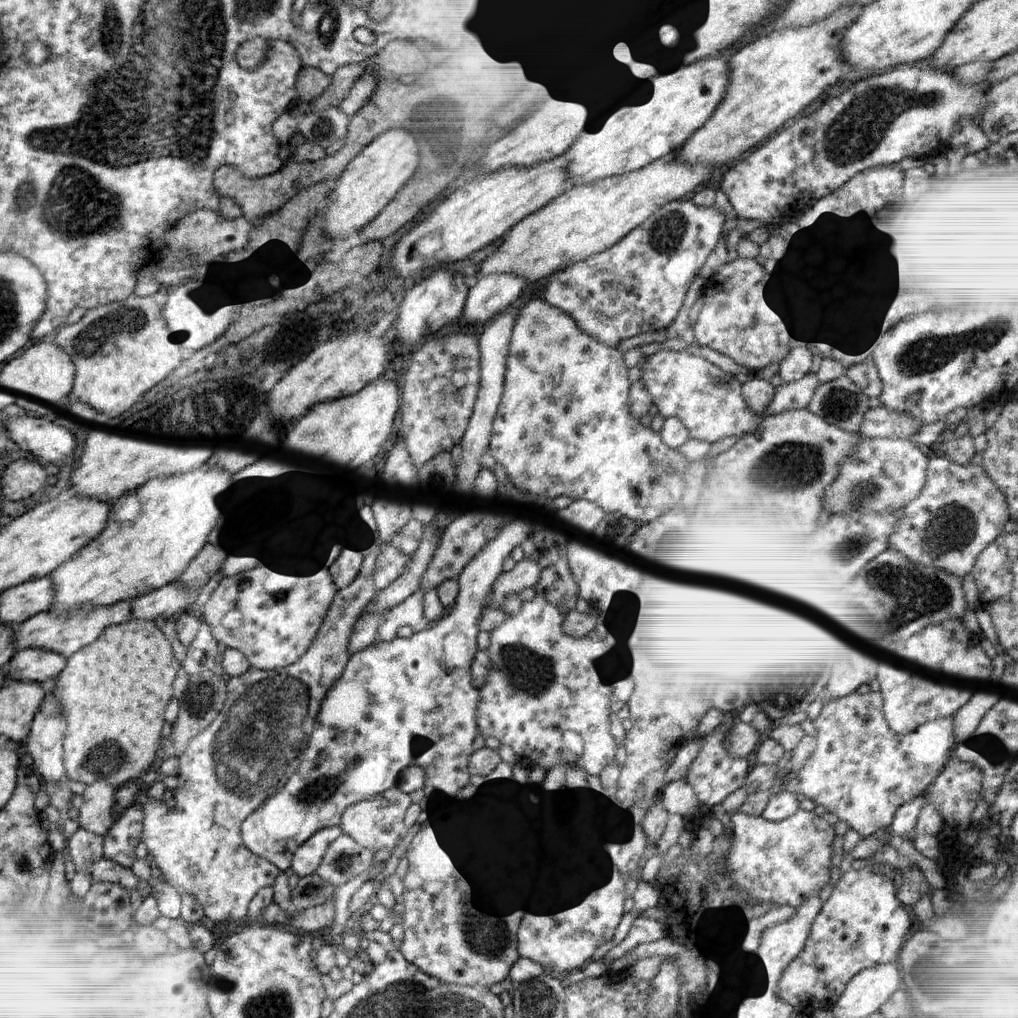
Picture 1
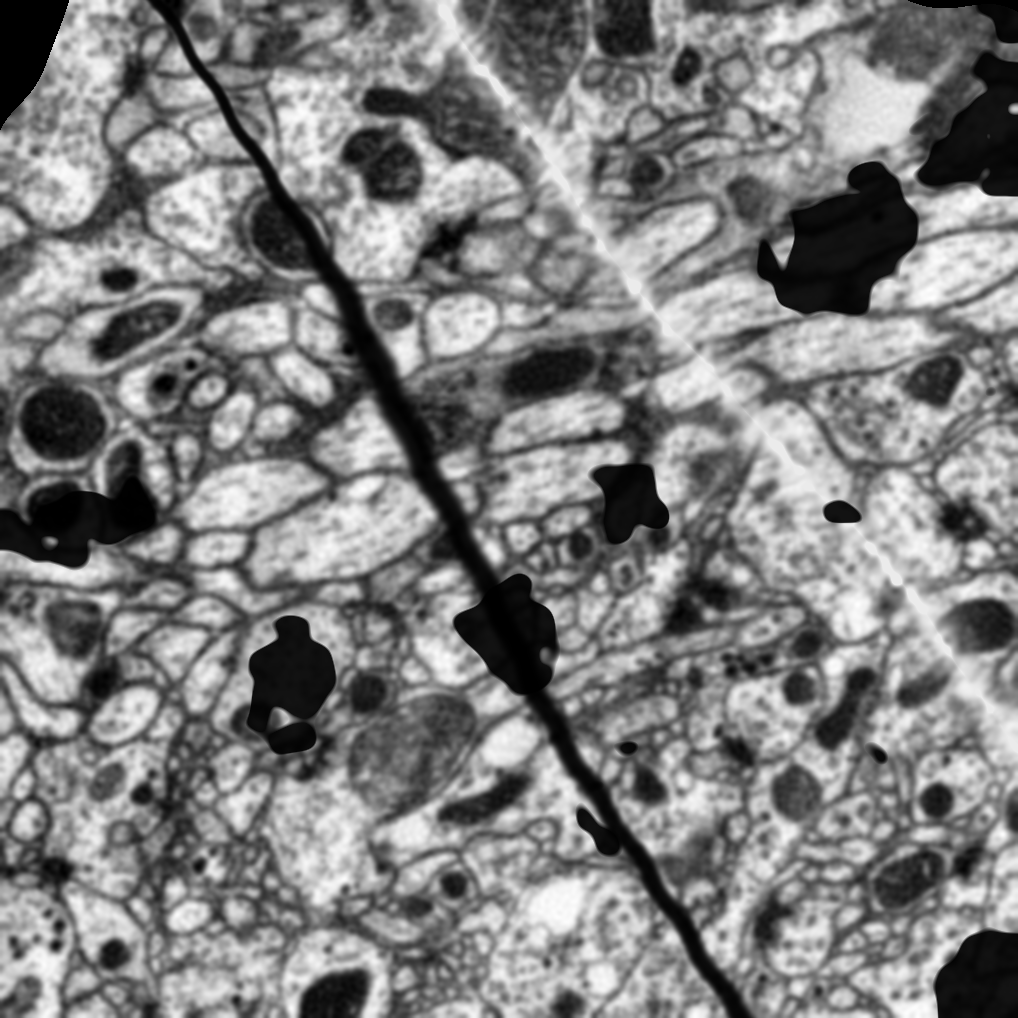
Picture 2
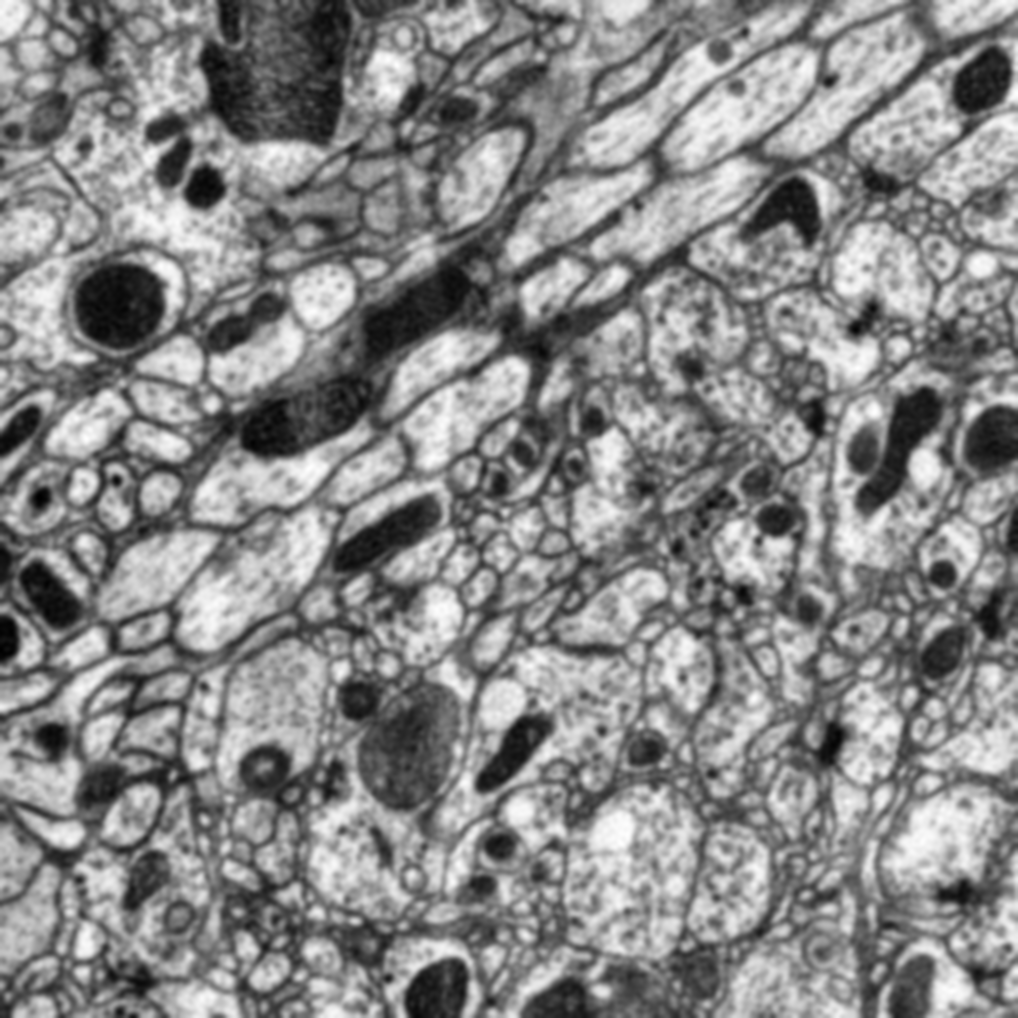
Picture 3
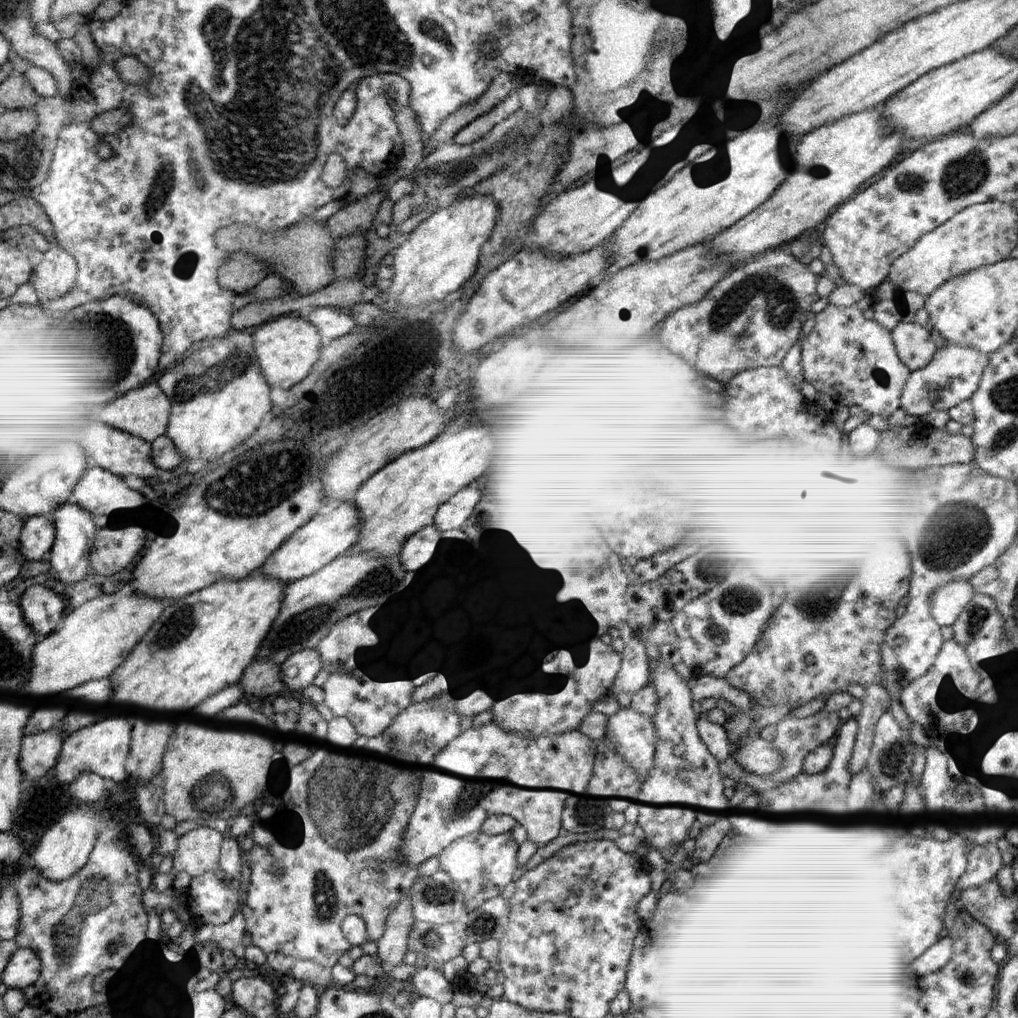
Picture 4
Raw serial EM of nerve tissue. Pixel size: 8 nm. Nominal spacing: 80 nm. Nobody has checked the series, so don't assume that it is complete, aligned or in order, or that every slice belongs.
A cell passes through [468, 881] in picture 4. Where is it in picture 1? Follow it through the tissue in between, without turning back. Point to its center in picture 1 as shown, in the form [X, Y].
[377, 823]

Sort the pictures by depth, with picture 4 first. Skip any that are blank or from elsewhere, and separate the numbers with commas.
4, 3, 2, 1

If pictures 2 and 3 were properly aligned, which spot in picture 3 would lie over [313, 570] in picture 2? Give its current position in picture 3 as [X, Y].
[254, 610]

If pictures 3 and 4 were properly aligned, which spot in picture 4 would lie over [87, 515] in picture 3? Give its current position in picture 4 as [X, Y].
[42, 569]

